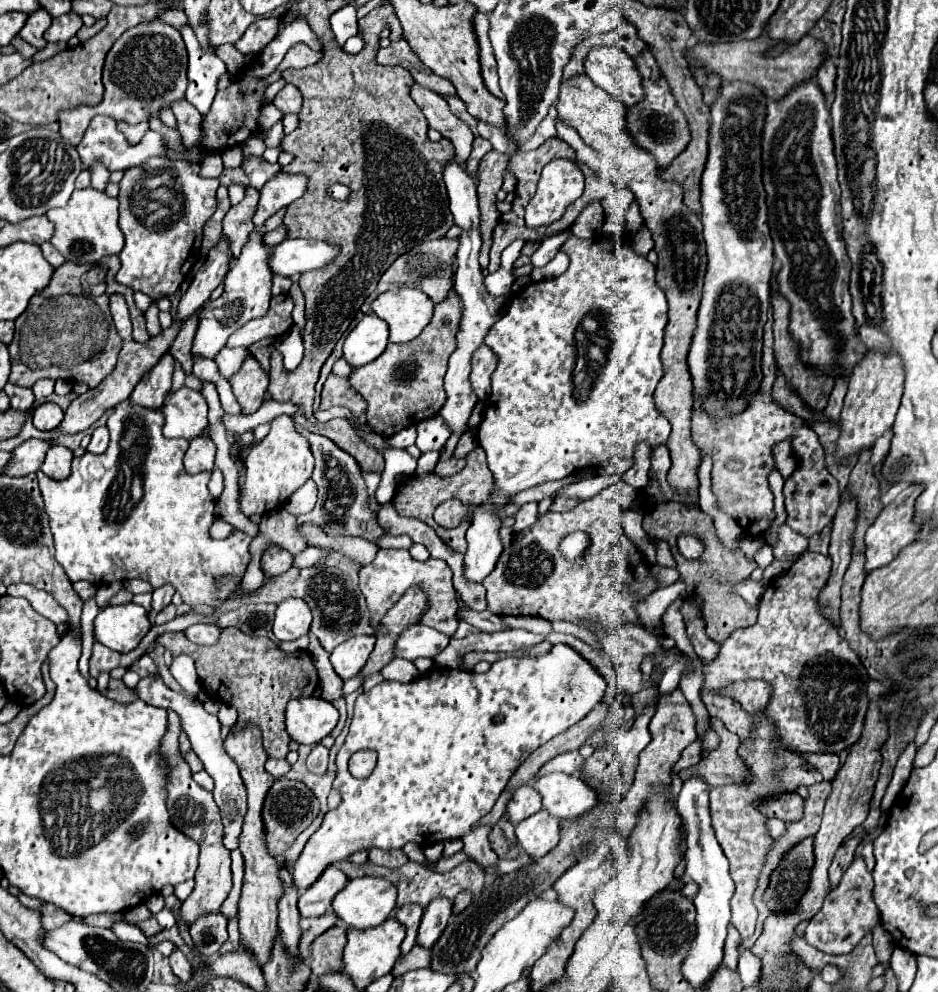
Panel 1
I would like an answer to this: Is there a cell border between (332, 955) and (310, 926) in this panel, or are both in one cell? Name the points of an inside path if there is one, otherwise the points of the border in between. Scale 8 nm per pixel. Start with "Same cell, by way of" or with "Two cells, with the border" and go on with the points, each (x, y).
Two cells, with the border (308, 960), (311, 959), (311, 947), (314, 940), (320, 934), (324, 934), (326, 930), (330, 930), (330, 928), (340, 924)

